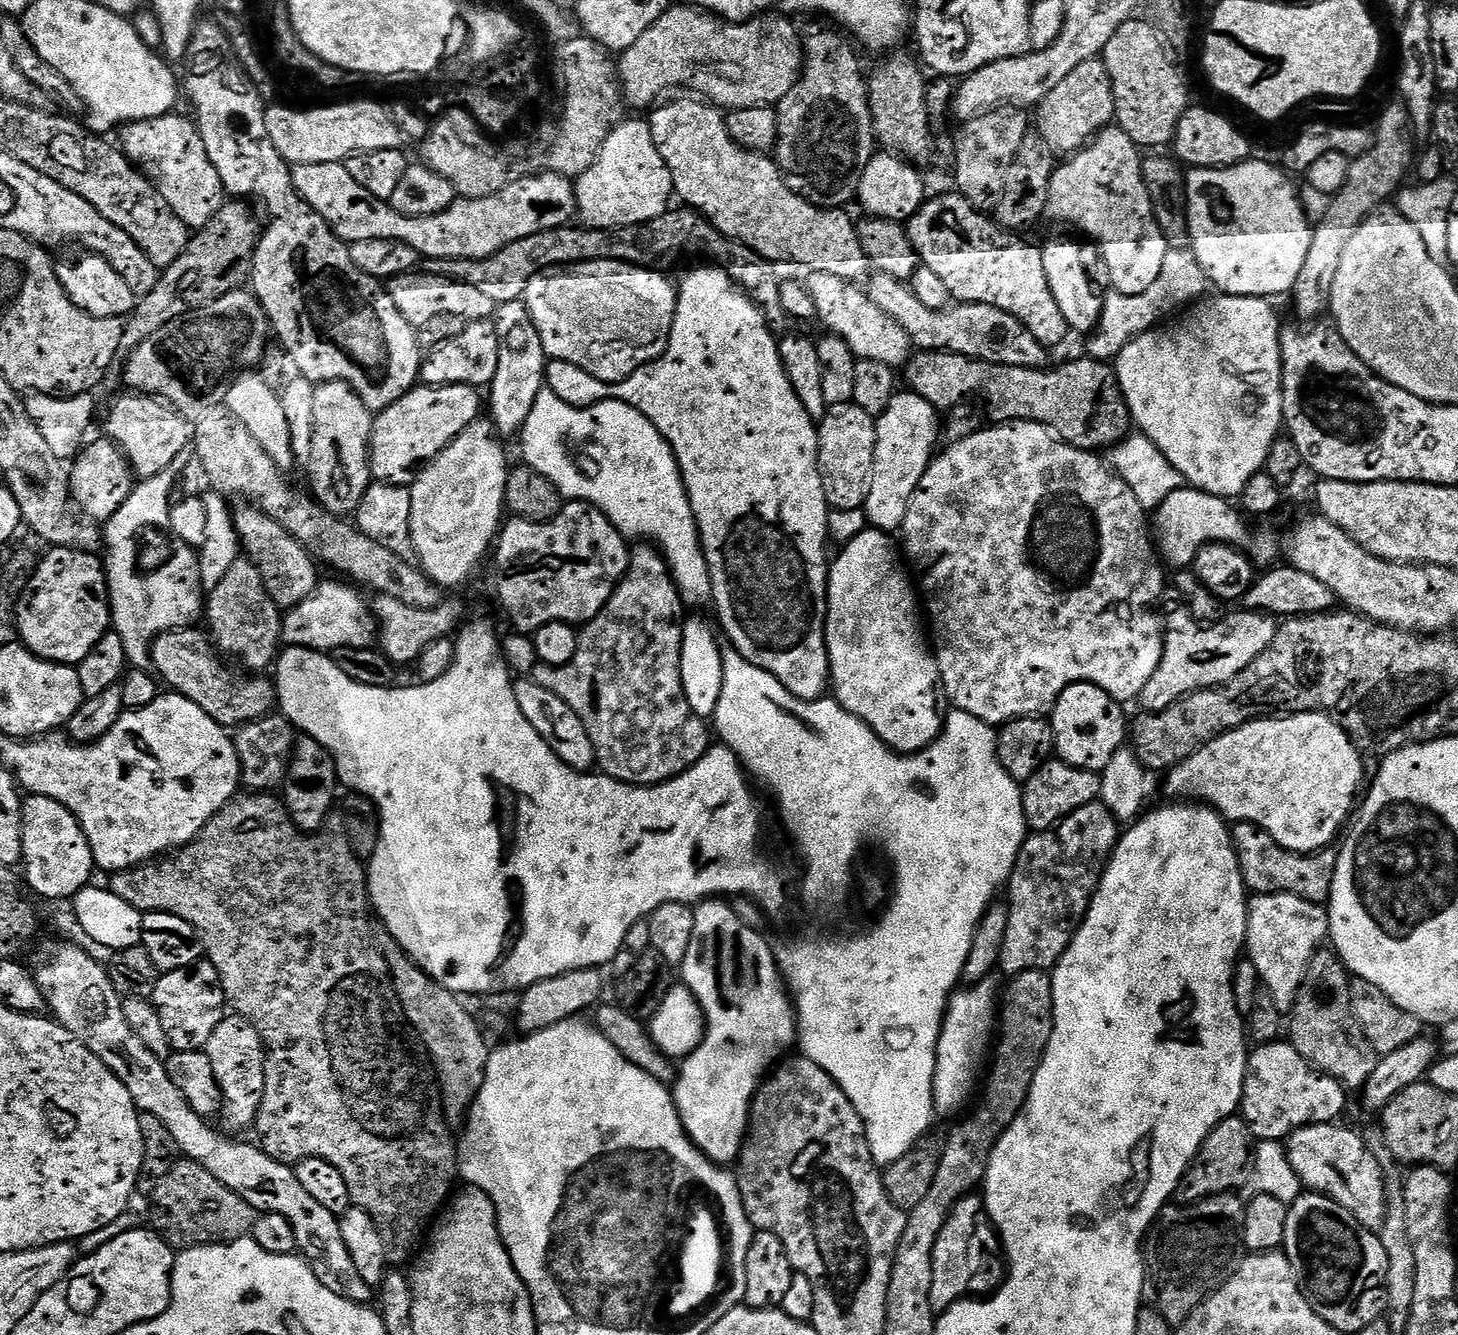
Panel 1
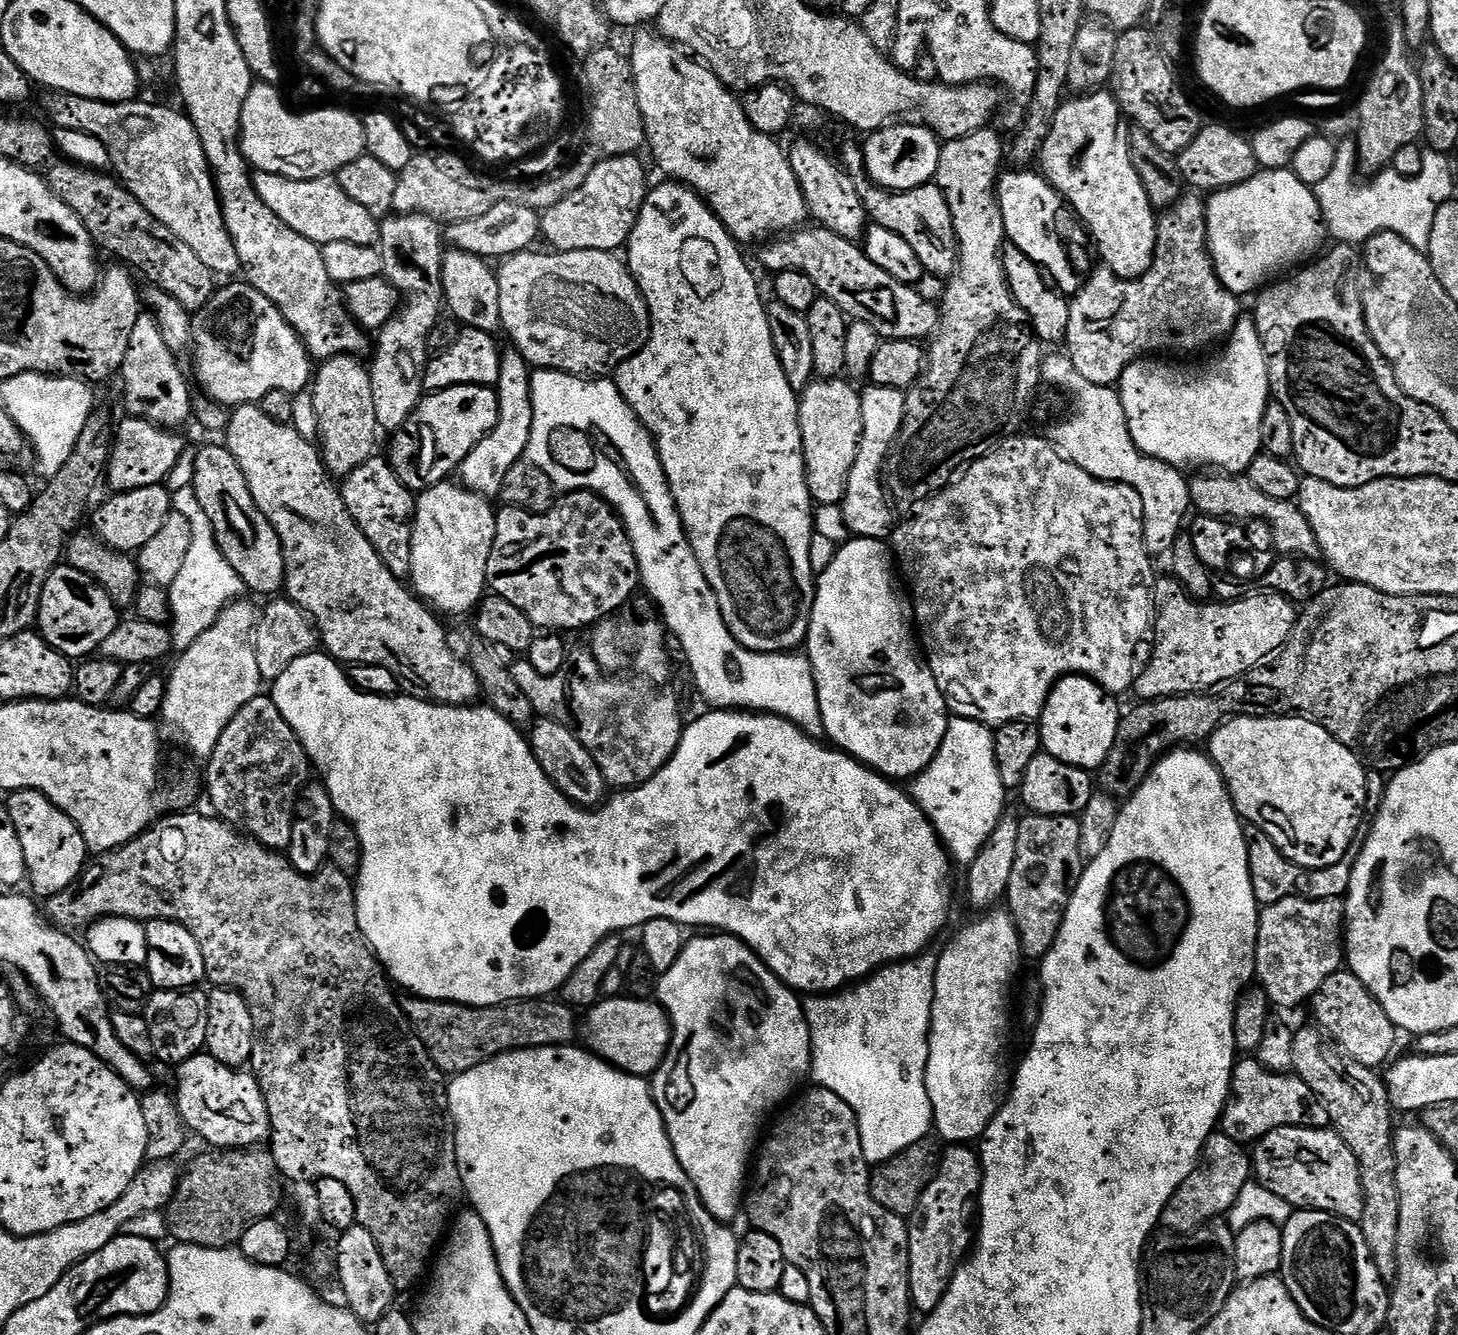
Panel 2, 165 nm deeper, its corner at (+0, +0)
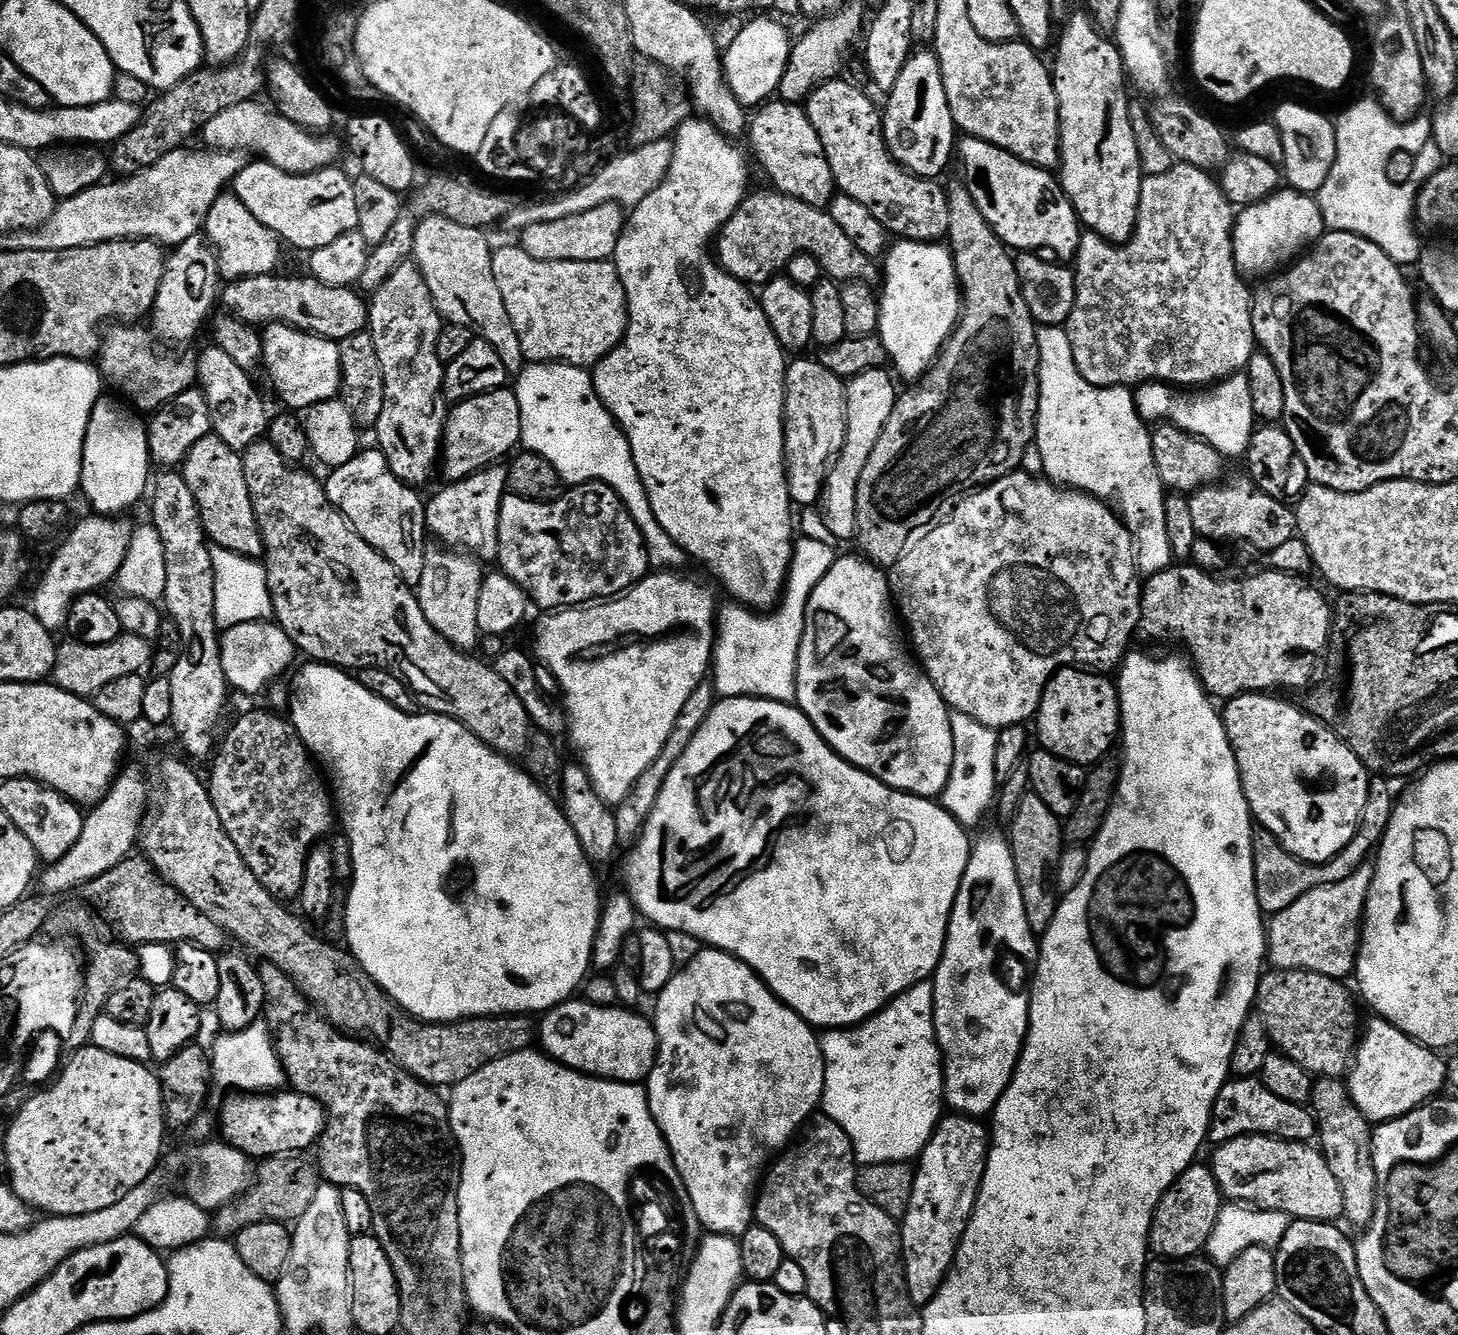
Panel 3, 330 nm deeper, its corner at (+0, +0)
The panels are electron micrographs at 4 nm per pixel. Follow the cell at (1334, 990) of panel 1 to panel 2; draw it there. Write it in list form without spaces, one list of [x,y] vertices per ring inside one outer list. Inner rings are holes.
[[[1312,1028],[1296,1032],[1292,1066],[1295,1075],[1306,1082],[1306,1086],[1310,1086],[1310,1090],[1314,1090],[1317,1098],[1324,1103],[1332,1119],[1331,1127],[1343,1138],[1346,1146],[1350,1146],[1358,1162],[1364,1190],[1364,1216],[1358,1223],[1378,1266],[1378,1274],[1382,1274],[1385,1282],[1392,1282],[1398,1270],[1396,1251],[1400,1199],[1396,1155],[1392,1149],[1394,1109],[1388,1101],[1388,1086],[1381,1077],[1380,1080],[1376,1077],[1379,1075],[1373,1069],[1354,1062],[1327,1039],[1319,1040],[1317,1029]]]

